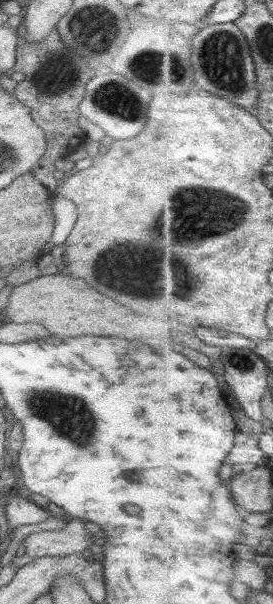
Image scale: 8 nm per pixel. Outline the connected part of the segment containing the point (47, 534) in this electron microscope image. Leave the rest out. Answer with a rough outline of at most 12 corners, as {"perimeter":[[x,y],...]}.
{"perimeter":[[83,521],[21,540],[33,558],[87,553]]}

